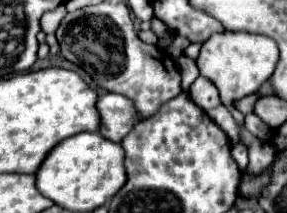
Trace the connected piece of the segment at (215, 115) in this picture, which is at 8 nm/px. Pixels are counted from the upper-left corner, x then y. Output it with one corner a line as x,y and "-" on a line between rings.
218,105
218,107
210,109
208,117
222,127
222,131
230,137
232,143
240,143
240,131
242,131
242,127
236,123
236,119
232,117
232,113
230,113
230,109
226,105

